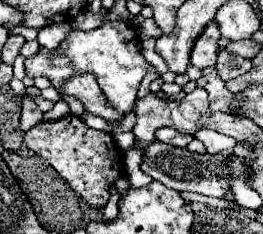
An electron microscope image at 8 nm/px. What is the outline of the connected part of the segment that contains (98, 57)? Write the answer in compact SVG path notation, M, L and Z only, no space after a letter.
M107 21L105 25L93 29L93 31L79 31L73 29L57 49L47 51L47 49L39 49L37 55L27 57L25 59L25 73L27 77L47 77L53 87L59 91L61 99L71 107L73 115L83 115L85 107L79 103L79 99L61 93L61 87L67 79L71 79L73 75L79 73L91 73L95 75L101 91L105 93L107 101L117 109L117 111L131 111L133 101L137 97L137 89L141 79L147 73L149 63L145 61L145 57L139 51L139 35L135 31L135 27L127 21Z

